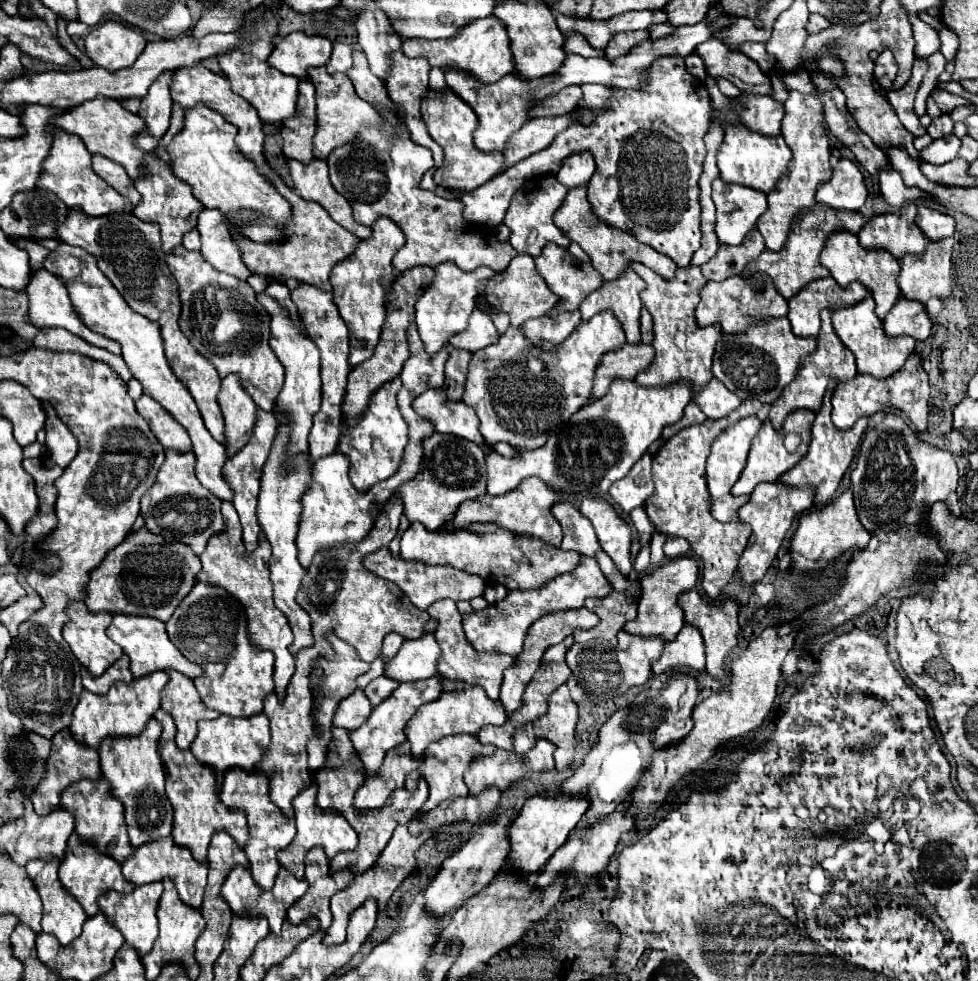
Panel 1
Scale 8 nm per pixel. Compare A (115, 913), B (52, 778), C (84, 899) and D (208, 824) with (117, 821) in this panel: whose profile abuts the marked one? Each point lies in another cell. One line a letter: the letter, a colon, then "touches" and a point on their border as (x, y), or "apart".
A: apart
B: touches (74, 784)
C: touches (96, 849)
D: apart

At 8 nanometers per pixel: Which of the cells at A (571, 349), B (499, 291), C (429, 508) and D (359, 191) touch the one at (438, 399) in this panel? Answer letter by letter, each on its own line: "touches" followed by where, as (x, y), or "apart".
A: touches (478, 424)
B: apart
C: touches (463, 437)
D: apart

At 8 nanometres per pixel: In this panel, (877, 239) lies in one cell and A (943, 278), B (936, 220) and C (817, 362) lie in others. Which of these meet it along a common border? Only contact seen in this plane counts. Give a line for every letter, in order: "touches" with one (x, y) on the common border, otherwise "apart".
A: touches (917, 256)
B: touches (918, 226)
C: apart

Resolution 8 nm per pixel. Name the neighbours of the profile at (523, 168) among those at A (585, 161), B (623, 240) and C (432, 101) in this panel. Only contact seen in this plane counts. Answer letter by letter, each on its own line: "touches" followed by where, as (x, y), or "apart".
A: touches (580, 151)
B: touches (627, 232)
C: touches (484, 184)

